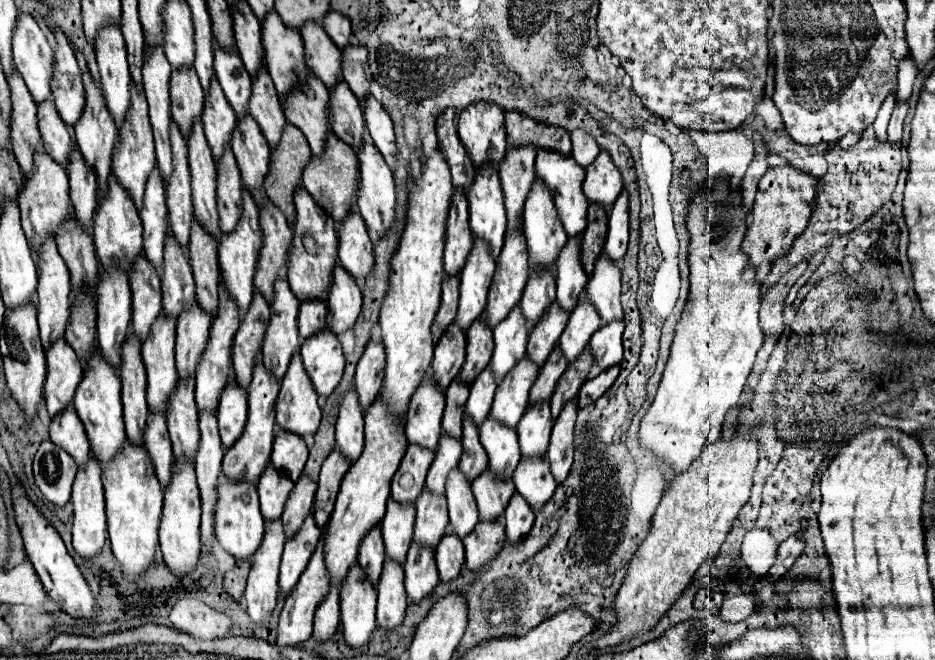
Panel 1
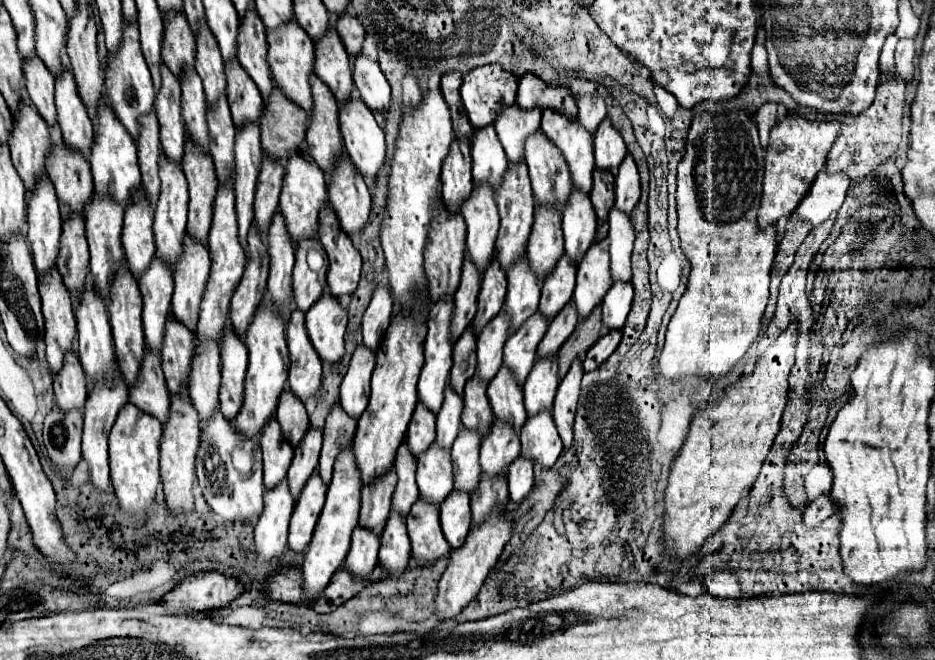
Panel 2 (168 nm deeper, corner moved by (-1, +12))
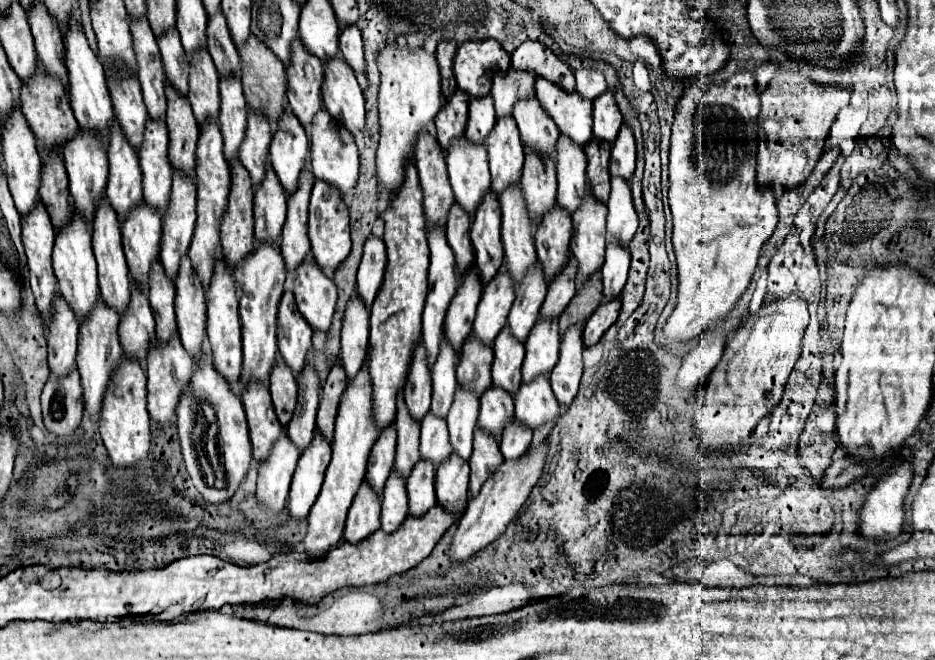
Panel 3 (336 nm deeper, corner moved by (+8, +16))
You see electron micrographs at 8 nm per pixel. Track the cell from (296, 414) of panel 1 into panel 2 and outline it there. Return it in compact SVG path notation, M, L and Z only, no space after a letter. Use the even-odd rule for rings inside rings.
M293 310L287 322L287 344L291 354L289 366L289 388L303 402L317 394L321 386L321 358L311 346L305 328L305 314L301 310Z

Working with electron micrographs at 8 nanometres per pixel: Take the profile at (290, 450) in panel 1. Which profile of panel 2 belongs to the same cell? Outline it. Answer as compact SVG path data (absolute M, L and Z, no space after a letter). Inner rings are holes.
M285 390L279 398L275 418L281 424L285 440L291 446L297 446L301 442L301 438L305 436L307 426L309 426L309 418L307 418L307 410L305 410L303 402L297 396L293 396L293 392Z

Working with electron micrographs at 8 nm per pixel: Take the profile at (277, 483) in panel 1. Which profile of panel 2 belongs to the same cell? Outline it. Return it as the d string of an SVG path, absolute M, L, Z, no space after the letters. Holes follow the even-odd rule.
M275 416L263 426L261 448L263 448L265 488L273 488L287 476L287 468L293 460L293 448L283 438L283 432L281 432Z

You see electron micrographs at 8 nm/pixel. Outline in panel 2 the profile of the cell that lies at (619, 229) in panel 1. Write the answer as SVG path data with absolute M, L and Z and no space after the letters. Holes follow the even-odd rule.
M631 154L625 156L615 178L615 206L631 214L639 200L639 170Z

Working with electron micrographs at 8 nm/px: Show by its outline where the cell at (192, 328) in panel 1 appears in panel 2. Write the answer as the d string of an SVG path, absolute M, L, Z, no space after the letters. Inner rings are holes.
M189 234L183 238L183 254L179 256L173 280L173 314L179 322L183 322L189 330L195 328L199 320L199 304L205 292L207 276L209 276L209 250L199 240L193 240Z

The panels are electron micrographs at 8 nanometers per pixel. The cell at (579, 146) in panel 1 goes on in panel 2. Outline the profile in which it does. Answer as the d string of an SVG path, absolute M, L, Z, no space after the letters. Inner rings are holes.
M581 96L577 100L577 106L579 106L579 122L585 124L585 128L589 132L595 132L597 126L601 124L601 120L607 116L607 104L605 104L605 98L601 96Z

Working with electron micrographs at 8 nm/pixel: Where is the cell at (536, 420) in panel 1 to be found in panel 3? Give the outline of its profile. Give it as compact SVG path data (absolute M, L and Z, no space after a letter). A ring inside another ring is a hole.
M538 320L524 348L526 358L522 366L522 382L532 382L536 376L548 376L558 364L560 354L558 320Z

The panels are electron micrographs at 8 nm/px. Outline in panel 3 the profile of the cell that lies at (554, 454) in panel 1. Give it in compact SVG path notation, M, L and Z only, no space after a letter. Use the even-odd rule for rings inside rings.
M570 328L560 342L560 360L550 374L552 392L560 406L570 406L582 378L582 328Z

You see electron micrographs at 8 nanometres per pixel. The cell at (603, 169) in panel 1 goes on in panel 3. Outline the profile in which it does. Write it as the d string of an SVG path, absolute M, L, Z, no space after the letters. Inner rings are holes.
M604 92L602 96L598 96L594 102L594 138L602 140L602 142L614 142L618 136L618 128L622 126L622 114L616 106L616 100L610 92Z

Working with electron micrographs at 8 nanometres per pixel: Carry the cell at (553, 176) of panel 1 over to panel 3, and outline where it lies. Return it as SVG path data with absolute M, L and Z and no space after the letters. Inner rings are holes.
M536 78L536 98L540 102L540 106L544 108L544 112L554 120L554 124L558 126L560 134L574 140L574 144L584 146L592 140L592 102L580 98L576 92L574 94L566 94L562 88L550 84L544 78Z

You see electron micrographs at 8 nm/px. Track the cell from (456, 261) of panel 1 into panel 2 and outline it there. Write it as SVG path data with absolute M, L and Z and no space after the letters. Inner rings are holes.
M453 140L441 168L441 194L451 212L457 212L473 190L471 140Z

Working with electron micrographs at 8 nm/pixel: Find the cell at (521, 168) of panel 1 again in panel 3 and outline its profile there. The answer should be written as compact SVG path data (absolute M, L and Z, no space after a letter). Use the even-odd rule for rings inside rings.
M510 68L506 74L494 76L490 94L496 108L496 118L512 116L514 104L518 100L534 96L534 76L530 76L528 72L514 72Z

